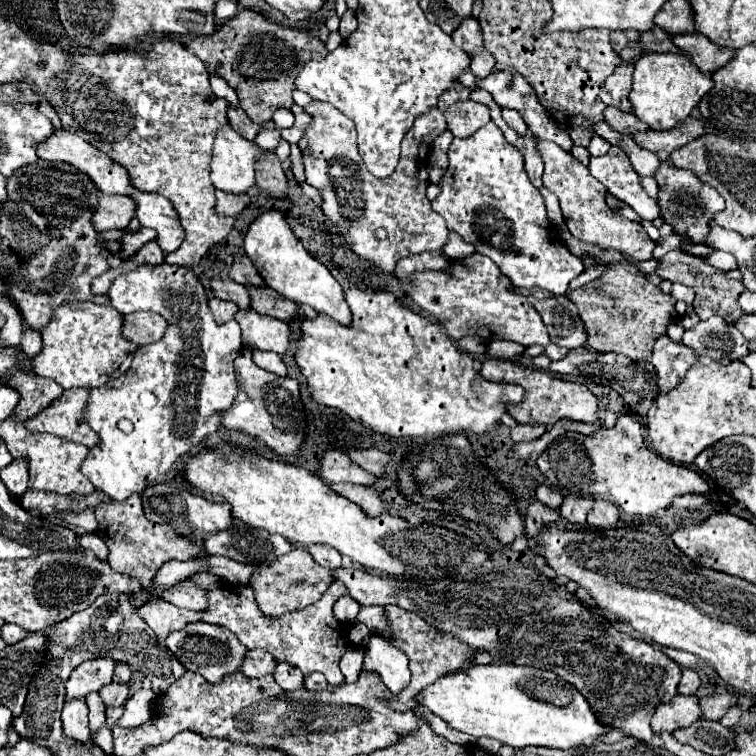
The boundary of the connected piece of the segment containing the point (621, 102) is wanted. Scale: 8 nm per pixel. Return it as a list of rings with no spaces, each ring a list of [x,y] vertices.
[[[621,62],[615,72],[605,80],[605,90],[609,94],[609,98],[603,98],[603,102],[607,106],[617,106],[623,112],[631,110],[631,102],[627,102],[627,94],[631,92],[631,78],[633,78],[633,64],[631,62]]]

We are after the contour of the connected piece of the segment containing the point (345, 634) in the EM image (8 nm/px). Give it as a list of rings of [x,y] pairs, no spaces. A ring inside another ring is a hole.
[[[207,572],[193,574],[189,578],[189,582],[199,586],[199,590],[205,590],[205,596],[207,596],[205,610],[201,610],[201,612],[181,610],[181,608],[169,604],[165,598],[157,598],[157,596],[151,600],[149,606],[139,608],[139,616],[153,628],[153,632],[159,638],[165,638],[167,632],[181,630],[183,626],[187,626],[191,622],[209,622],[209,624],[229,628],[241,640],[241,644],[247,646],[249,650],[253,650],[253,648],[267,650],[269,654],[273,654],[273,658],[277,662],[289,662],[289,664],[297,666],[303,674],[321,672],[321,674],[325,674],[325,678],[331,686],[345,684],[343,672],[339,668],[339,660],[347,650],[353,648],[353,644],[349,642],[349,622],[341,622],[333,614],[333,606],[335,606],[337,598],[347,596],[347,586],[343,586],[343,582],[333,580],[331,586],[327,588],[327,594],[323,594],[323,598],[319,602],[315,602],[307,608],[295,610],[293,614],[285,614],[281,618],[267,618],[261,614],[261,610],[257,608],[257,602],[255,602],[255,592],[251,590],[249,584],[231,586],[229,582],[221,582],[219,578],[215,578],[213,574],[207,574]]]

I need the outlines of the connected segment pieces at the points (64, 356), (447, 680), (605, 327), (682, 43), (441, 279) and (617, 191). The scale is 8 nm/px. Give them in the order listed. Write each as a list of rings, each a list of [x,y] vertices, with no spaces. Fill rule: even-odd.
[[[71,302],[59,306],[59,310],[55,310],[53,320],[43,330],[41,338],[43,338],[43,350],[33,358],[33,372],[59,382],[65,390],[79,386],[95,388],[107,384],[111,378],[119,378],[119,374],[125,374],[129,370],[135,354],[135,344],[131,344],[121,336],[119,312],[113,306],[99,306],[93,302]]]
[[[479,664],[469,670],[461,670],[457,674],[445,674],[435,684],[427,686],[423,694],[419,694],[419,702],[427,706],[433,714],[443,718],[455,730],[461,730],[475,738],[481,738],[481,736],[495,738],[501,744],[507,744],[513,748],[545,746],[545,748],[569,750],[581,744],[591,744],[595,740],[601,740],[609,730],[613,730],[595,716],[595,712],[591,710],[591,704],[575,686],[561,680],[553,672],[529,668],[529,666],[513,666],[513,664],[481,666]]]
[[[629,262],[611,264],[607,274],[577,290],[569,290],[567,294],[579,308],[579,316],[587,330],[589,350],[623,354],[633,362],[649,360],[655,338],[659,338],[659,334],[665,334],[667,326],[679,320],[675,312],[675,298],[663,294],[645,278],[643,272],[639,272]],[[625,266],[627,270],[623,270]]]
[[[699,32],[673,36],[673,44],[689,52],[693,64],[699,66],[699,70],[703,70],[705,74],[713,74],[715,70],[723,68],[723,64],[727,64],[731,58],[735,58],[735,50],[715,46],[707,36]]]
[[[475,252],[465,260],[455,260],[451,272],[419,272],[411,274],[411,278],[413,288],[407,290],[407,294],[423,310],[433,314],[453,340],[477,334],[487,344],[495,340],[513,340],[523,346],[551,344],[537,310],[527,298],[511,292],[511,280],[507,280],[497,264],[483,254]]]
[[[611,146],[605,156],[591,158],[589,170],[613,196],[629,204],[641,220],[659,218],[659,206],[655,198],[651,198],[641,186],[641,178],[633,170],[621,146]]]

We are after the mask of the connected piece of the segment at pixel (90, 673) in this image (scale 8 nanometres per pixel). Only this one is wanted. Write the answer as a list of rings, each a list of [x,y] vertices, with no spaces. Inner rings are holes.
[[[93,658],[79,664],[69,680],[67,686],[67,700],[69,698],[85,698],[91,692],[99,692],[105,684],[111,682],[115,662],[111,658]]]

